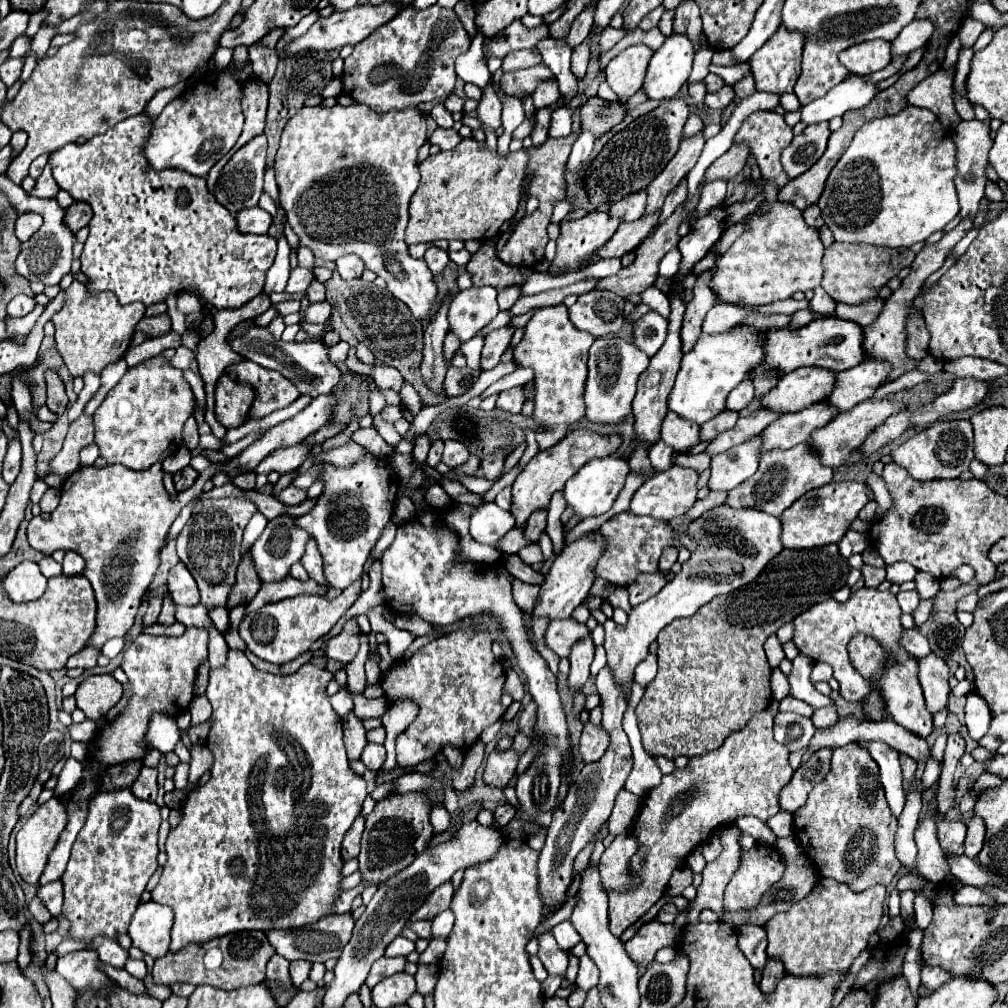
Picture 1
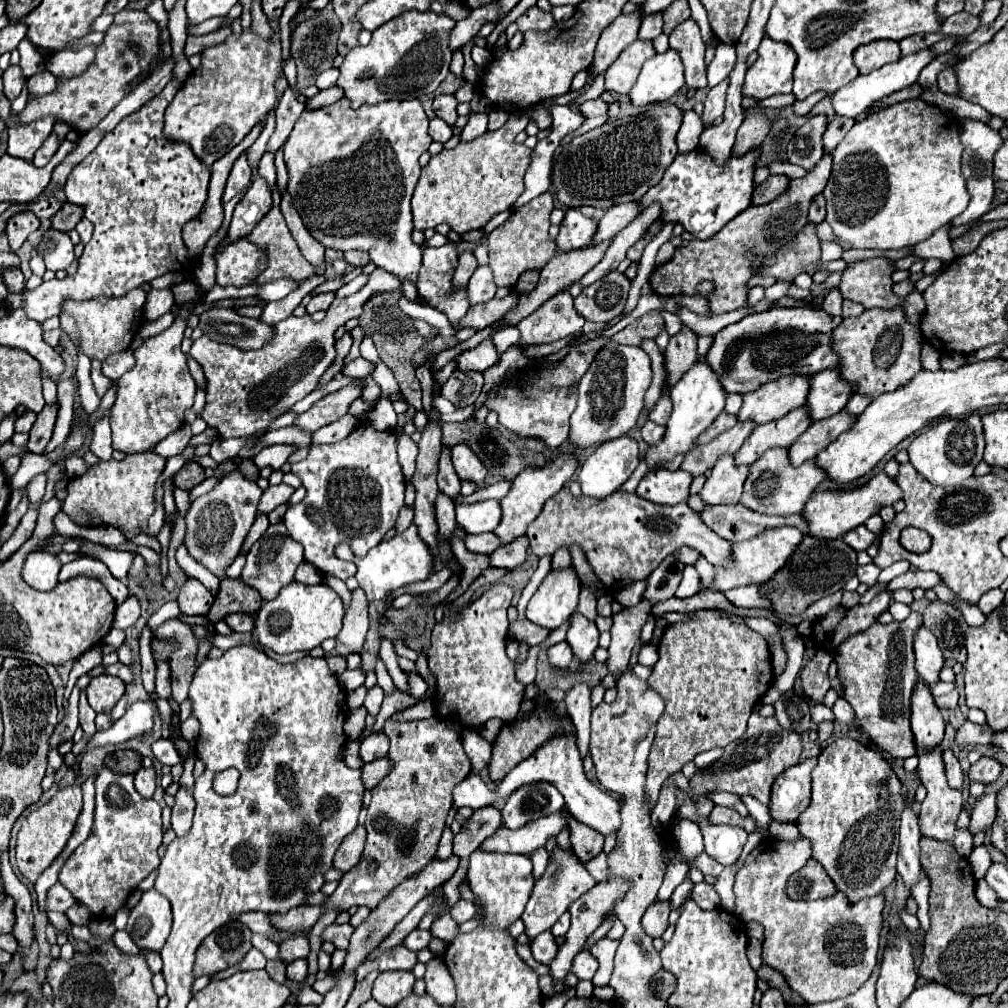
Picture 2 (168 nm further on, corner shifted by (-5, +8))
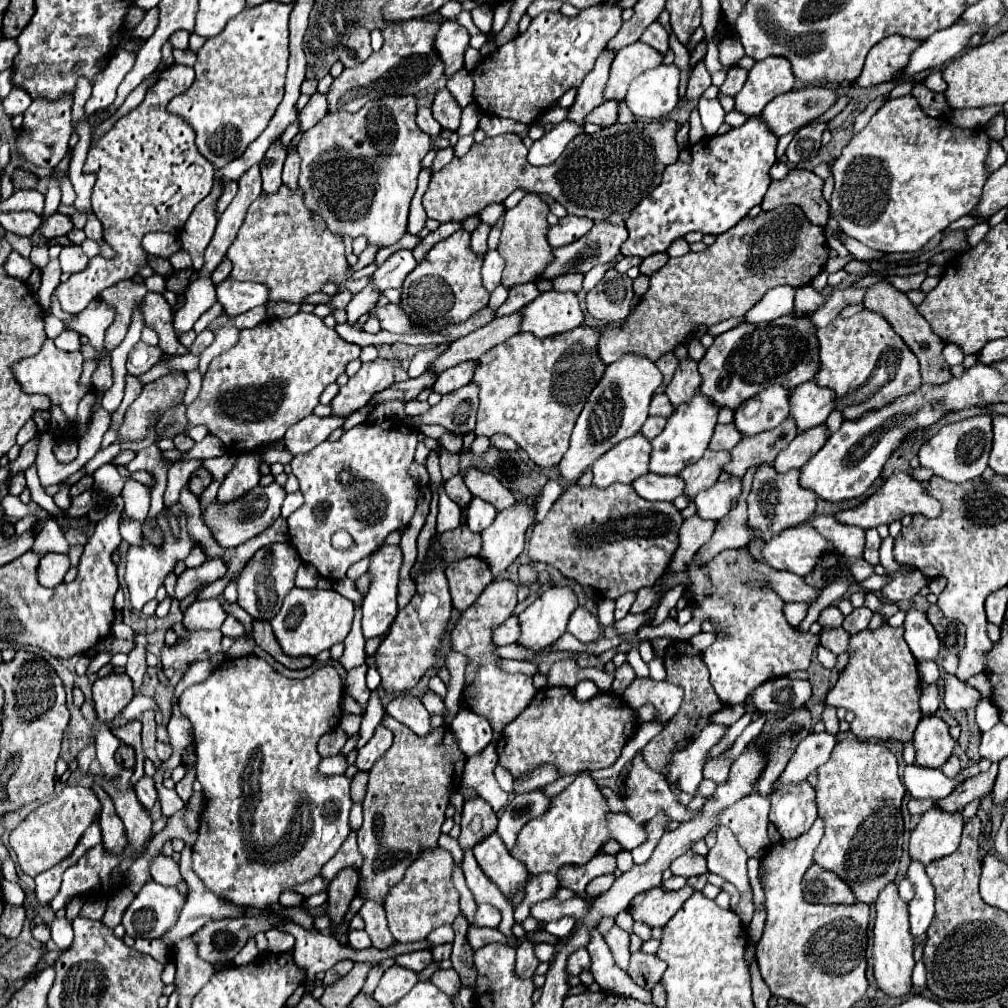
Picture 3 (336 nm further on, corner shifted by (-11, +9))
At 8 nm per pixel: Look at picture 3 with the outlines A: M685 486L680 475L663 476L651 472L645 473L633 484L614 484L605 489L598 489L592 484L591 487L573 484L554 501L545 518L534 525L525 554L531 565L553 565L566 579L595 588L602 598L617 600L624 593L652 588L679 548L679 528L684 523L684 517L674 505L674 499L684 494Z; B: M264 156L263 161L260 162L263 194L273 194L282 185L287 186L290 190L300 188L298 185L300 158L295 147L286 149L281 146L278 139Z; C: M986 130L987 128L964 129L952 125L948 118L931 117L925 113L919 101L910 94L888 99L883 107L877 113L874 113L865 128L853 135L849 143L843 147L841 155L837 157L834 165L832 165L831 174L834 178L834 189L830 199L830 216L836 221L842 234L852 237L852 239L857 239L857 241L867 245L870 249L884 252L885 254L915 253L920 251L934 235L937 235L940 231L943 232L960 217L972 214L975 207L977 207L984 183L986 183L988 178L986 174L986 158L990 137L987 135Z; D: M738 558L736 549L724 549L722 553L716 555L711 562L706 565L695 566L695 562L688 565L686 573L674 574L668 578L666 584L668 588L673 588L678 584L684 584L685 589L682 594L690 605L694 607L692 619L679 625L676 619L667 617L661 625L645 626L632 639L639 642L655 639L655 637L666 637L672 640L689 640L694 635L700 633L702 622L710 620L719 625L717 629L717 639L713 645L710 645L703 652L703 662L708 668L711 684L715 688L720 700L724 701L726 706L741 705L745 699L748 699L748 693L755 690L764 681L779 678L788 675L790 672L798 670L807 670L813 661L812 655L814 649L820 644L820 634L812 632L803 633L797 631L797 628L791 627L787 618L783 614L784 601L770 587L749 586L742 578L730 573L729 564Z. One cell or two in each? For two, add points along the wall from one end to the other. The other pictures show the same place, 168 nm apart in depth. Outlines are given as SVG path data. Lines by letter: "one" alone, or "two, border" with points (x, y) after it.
A: two, border (632, 484), (634, 490), (647, 500), (673, 502)
B: two, border (288, 149), (281, 168), (282, 184)
C: one
D: one

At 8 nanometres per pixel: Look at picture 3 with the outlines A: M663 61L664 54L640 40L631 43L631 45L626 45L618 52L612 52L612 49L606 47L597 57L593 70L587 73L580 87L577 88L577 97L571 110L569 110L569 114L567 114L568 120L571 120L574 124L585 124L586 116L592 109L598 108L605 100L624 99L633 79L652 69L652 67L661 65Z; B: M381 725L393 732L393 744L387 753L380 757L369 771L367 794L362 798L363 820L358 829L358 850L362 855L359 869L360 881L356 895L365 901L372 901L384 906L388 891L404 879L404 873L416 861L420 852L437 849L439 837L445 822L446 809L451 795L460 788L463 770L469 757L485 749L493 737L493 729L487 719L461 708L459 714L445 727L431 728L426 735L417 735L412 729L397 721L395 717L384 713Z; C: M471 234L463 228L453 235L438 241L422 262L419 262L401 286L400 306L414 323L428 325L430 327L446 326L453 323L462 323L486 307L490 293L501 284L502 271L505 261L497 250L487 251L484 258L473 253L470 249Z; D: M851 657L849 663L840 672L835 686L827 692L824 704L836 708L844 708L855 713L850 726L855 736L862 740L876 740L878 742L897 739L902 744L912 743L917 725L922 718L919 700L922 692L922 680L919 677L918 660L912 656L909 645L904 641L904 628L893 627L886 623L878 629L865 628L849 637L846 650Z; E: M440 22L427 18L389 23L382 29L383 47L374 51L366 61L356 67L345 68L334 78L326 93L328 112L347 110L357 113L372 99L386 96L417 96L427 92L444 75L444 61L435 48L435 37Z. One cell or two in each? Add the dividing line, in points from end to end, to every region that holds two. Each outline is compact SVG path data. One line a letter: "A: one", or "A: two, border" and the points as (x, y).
A: two, border (616, 52), (610, 62), (609, 73), (603, 90), (603, 97), (605, 99)
B: two, border (447, 725), (454, 734), (458, 748), (467, 758)
C: two, border (484, 258), (479, 274), (482, 286), (489, 294)
D: one
E: one

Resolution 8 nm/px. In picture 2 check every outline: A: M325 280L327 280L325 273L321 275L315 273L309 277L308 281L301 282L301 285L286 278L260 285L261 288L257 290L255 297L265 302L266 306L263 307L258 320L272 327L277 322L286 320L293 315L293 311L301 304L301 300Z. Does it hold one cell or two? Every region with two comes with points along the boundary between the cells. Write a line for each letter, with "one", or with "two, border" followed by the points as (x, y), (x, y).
A: two, border (297, 284), (283, 297), (269, 301), (266, 304)

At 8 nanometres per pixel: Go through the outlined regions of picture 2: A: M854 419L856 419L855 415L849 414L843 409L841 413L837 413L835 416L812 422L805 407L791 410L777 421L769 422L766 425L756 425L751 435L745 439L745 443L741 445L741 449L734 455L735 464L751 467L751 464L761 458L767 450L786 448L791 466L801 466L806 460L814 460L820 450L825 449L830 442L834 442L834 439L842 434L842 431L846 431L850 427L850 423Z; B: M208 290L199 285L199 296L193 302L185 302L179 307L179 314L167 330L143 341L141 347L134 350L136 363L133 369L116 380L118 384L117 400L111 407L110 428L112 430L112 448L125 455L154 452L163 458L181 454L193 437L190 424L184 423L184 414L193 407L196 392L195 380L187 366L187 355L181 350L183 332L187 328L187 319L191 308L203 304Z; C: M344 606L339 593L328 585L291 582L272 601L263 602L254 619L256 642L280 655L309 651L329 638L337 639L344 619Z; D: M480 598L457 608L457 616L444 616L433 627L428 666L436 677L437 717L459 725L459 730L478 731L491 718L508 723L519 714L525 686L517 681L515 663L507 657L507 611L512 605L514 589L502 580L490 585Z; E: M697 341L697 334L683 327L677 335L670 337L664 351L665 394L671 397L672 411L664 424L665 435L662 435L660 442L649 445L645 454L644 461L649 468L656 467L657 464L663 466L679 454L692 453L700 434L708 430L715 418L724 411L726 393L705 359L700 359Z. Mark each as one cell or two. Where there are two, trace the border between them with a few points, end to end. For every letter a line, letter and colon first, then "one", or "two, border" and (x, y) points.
A: two, border (812, 422), (798, 436), (787, 449)
B: two, border (184, 423), (167, 437), (157, 442), (150, 450)
C: one
D: one
E: two, border (699, 358), (669, 390), (669, 393)

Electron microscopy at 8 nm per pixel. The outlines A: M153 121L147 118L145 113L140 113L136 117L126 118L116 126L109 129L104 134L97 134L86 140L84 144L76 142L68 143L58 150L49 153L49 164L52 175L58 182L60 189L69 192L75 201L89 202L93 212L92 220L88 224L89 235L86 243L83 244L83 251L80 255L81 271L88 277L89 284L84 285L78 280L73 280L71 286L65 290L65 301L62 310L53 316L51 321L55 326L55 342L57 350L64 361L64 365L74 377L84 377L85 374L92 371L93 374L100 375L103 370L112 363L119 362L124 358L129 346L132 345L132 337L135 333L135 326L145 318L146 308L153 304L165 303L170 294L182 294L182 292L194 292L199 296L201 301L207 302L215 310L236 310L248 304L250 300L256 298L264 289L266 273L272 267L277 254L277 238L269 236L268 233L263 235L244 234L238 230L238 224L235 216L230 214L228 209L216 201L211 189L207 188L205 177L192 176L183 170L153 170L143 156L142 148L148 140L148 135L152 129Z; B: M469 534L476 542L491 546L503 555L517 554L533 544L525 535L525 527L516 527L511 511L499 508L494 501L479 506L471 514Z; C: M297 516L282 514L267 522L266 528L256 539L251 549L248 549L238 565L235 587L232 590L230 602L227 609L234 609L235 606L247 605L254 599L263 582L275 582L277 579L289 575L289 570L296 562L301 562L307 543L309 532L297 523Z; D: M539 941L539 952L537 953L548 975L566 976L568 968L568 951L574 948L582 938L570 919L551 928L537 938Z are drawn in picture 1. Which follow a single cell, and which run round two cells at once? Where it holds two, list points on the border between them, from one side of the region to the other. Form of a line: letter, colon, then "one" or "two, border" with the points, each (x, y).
A: two, border (87, 285), (86, 288), (91, 292), (109, 290), (122, 303), (139, 301), (147, 306)
B: two, border (515, 527), (512, 527), (503, 536), (497, 548)
C: two, border (251, 549), (253, 566), (262, 583)
D: two, border (551, 928), (555, 942), (566, 953)

